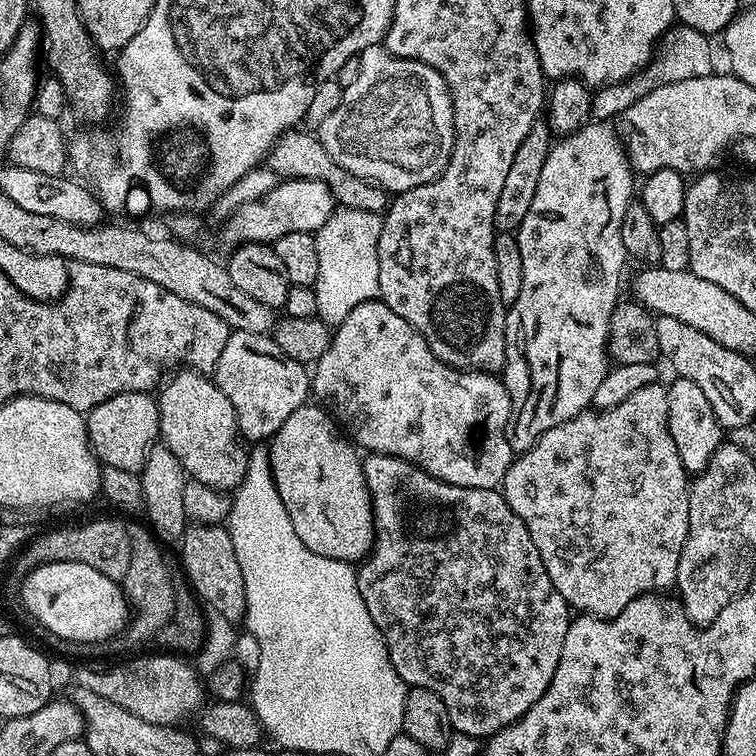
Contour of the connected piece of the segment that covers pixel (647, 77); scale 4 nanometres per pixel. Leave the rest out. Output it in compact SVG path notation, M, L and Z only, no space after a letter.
M677 23L669 28L666 35L663 36L658 54L653 55L651 62L645 68L641 68L635 76L630 76L618 84L607 83L595 89L594 95L591 97L591 115L597 121L608 122L619 117L627 108L632 108L638 98L650 94L650 90L654 90L664 83L682 82L686 78L702 78L713 75L712 43L713 41L709 37L704 36L698 30Z

